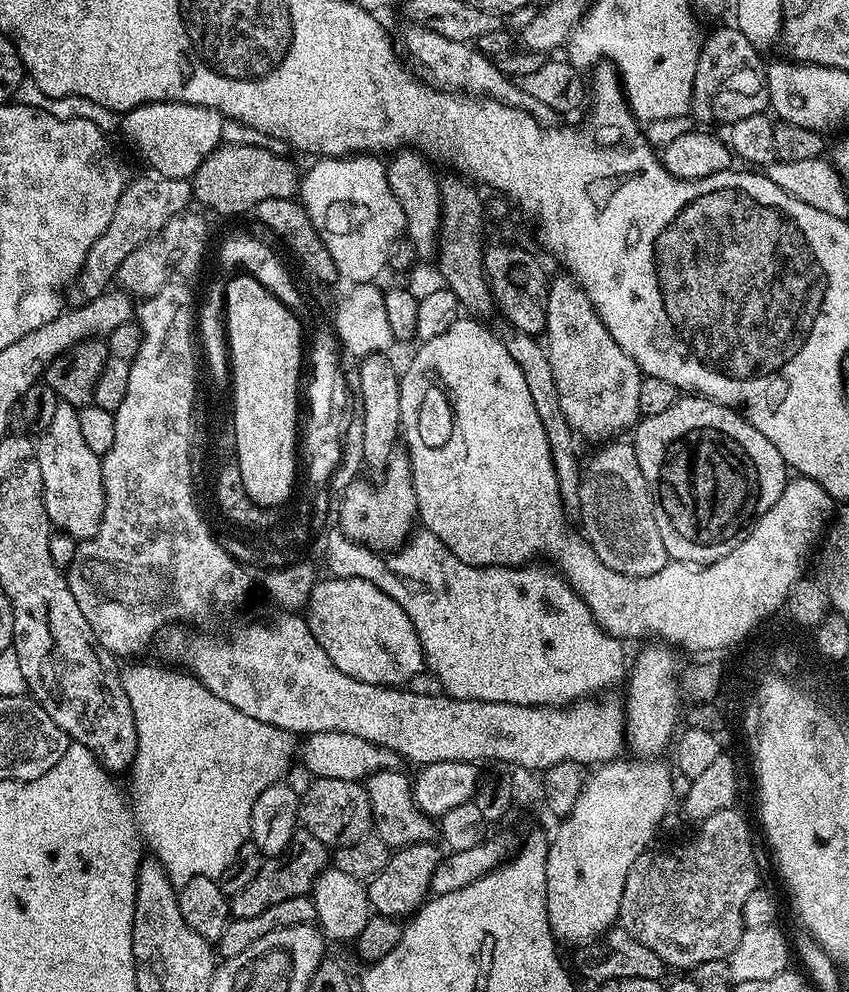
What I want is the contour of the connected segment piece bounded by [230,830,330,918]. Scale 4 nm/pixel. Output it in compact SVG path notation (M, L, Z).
M298 830L292 835L288 849L280 856L265 859L264 865L258 870L254 882L247 888L235 893L230 900L230 912L235 918L254 918L262 914L270 906L278 906L278 902L286 902L286 898L308 896L311 893L316 879L323 874L324 869L330 864L330 849L314 834Z

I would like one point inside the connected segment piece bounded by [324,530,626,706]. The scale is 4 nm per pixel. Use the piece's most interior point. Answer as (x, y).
(520, 635)

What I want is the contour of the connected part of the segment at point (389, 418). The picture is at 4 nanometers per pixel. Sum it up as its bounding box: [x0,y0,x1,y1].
[356,354,402,474]

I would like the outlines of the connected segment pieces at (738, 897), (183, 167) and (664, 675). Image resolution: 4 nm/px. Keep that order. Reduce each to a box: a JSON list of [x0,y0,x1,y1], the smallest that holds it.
[[619,807,761,970],[118,100,226,180],[626,642,682,754]]

